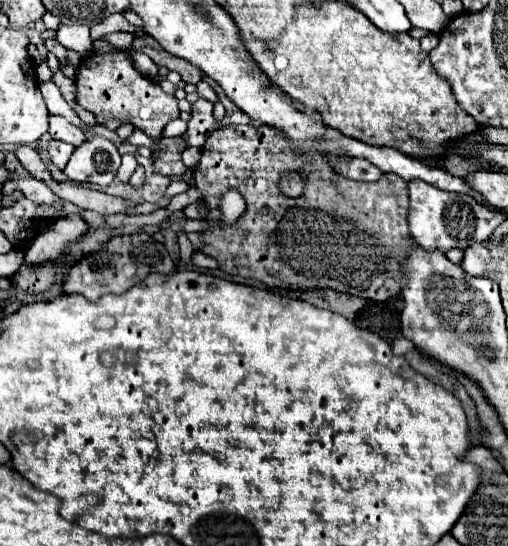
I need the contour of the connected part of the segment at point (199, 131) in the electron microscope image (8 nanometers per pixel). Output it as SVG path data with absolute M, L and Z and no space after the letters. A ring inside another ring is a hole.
M197 99L193 103L187 131L177 139L181 143L185 143L187 147L203 147L205 137L209 137L217 129L223 129L223 125L213 117L213 103L209 103L205 99Z

